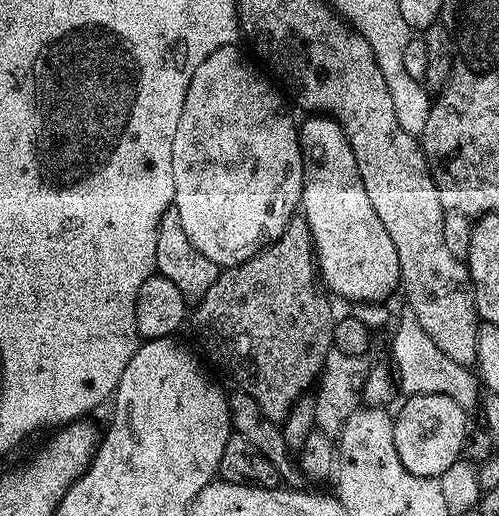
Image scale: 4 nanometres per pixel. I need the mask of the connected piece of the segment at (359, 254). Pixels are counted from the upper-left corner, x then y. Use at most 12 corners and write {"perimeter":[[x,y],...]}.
{"perimeter":[[344,129],[300,139],[300,212],[320,276],[349,301],[387,300],[399,255]]}

